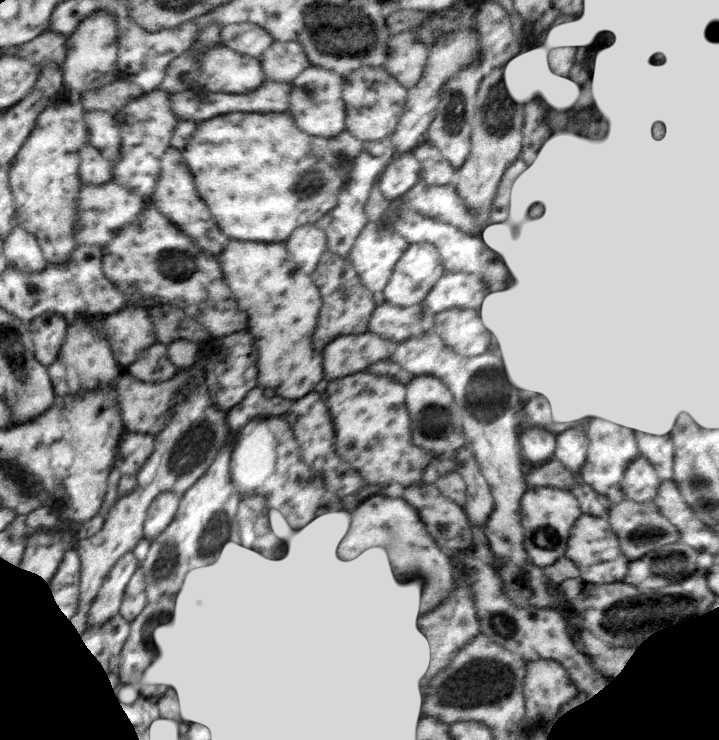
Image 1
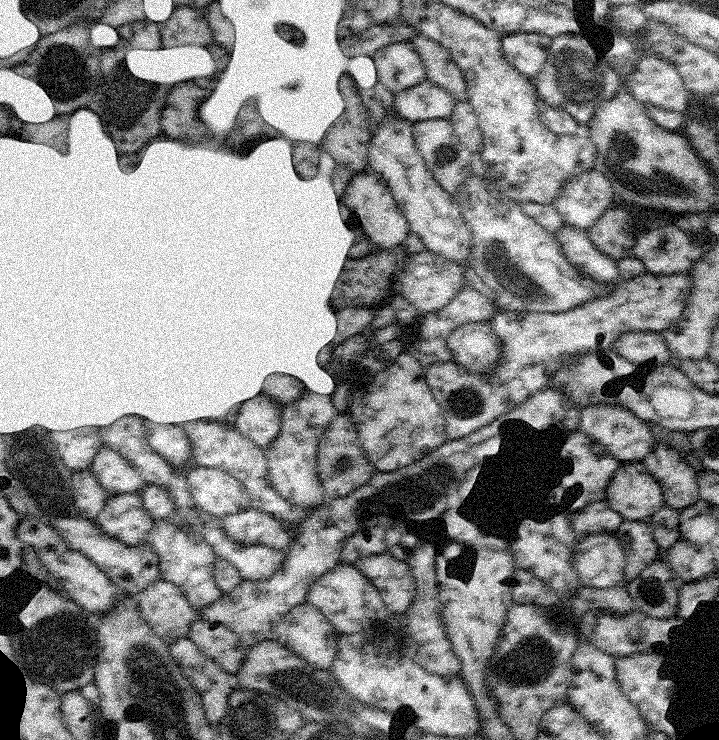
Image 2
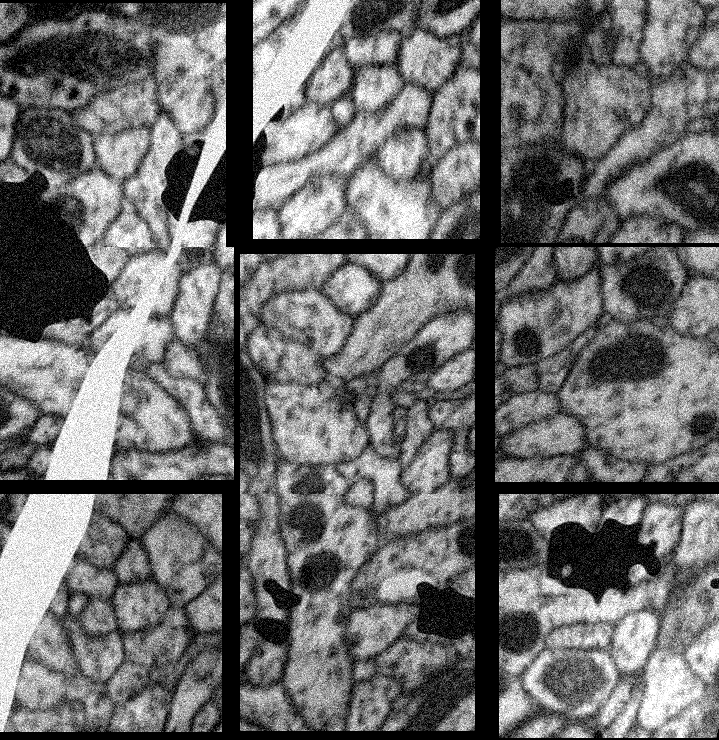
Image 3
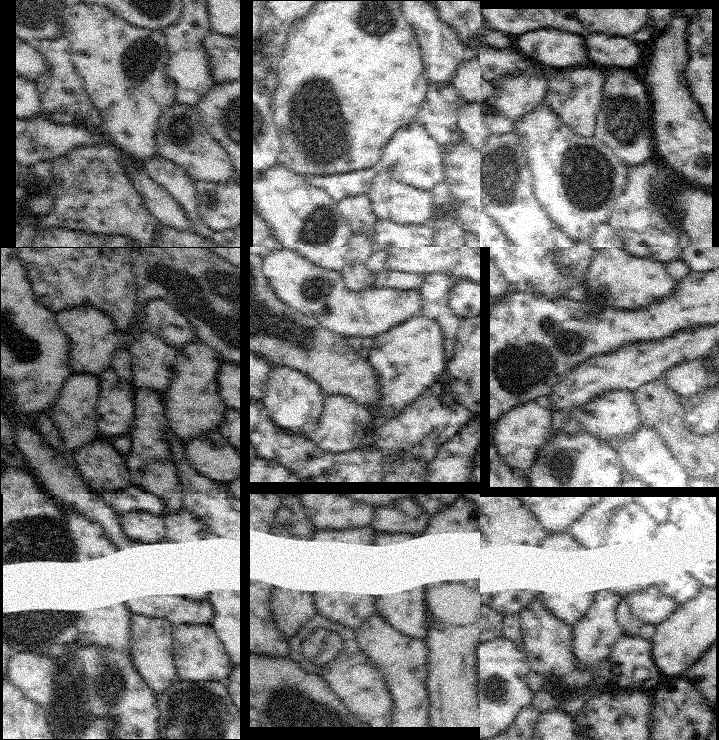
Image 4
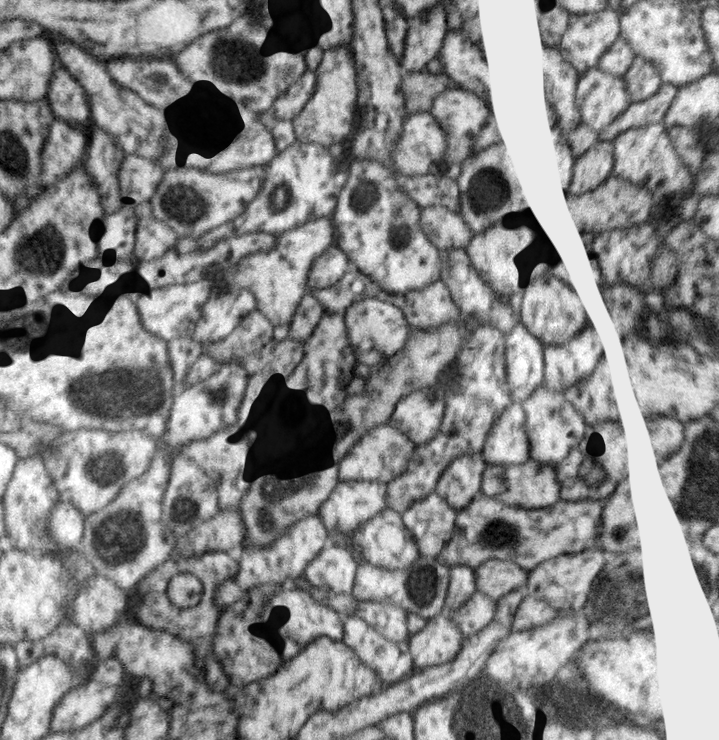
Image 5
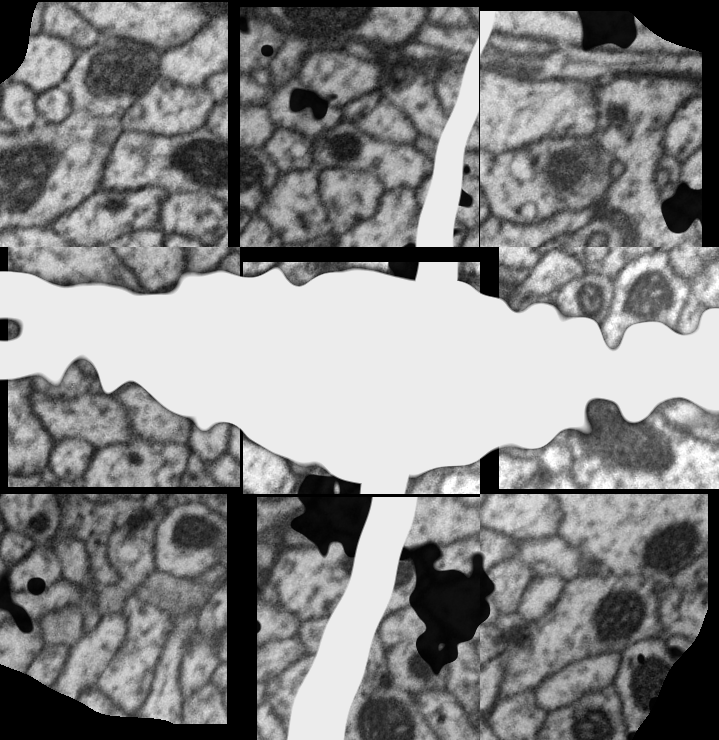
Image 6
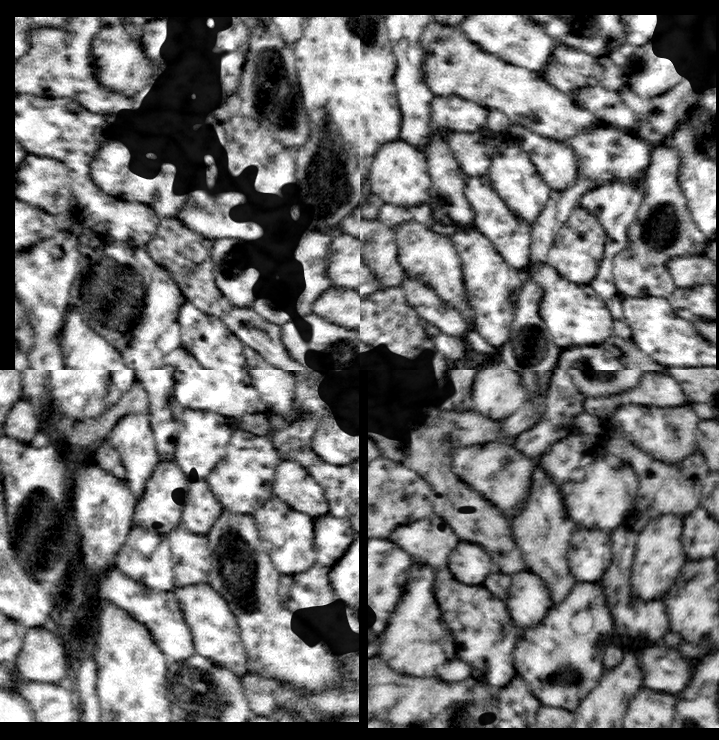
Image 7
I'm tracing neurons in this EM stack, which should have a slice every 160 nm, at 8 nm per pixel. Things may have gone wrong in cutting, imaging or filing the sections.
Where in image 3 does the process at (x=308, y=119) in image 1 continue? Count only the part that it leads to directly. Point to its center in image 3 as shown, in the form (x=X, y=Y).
(x=703, y=305)

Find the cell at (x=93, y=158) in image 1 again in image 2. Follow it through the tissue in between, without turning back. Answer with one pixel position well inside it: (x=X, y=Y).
(x=440, y=66)

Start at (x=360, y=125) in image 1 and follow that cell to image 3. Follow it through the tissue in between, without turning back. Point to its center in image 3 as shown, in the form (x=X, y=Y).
(x=644, y=288)

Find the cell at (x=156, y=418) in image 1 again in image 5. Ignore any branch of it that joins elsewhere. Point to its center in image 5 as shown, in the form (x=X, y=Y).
(x=327, y=117)

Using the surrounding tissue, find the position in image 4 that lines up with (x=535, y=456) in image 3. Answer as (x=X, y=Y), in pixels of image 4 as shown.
(x=434, y=169)

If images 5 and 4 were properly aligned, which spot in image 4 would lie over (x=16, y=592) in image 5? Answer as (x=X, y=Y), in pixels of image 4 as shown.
(x=123, y=40)

